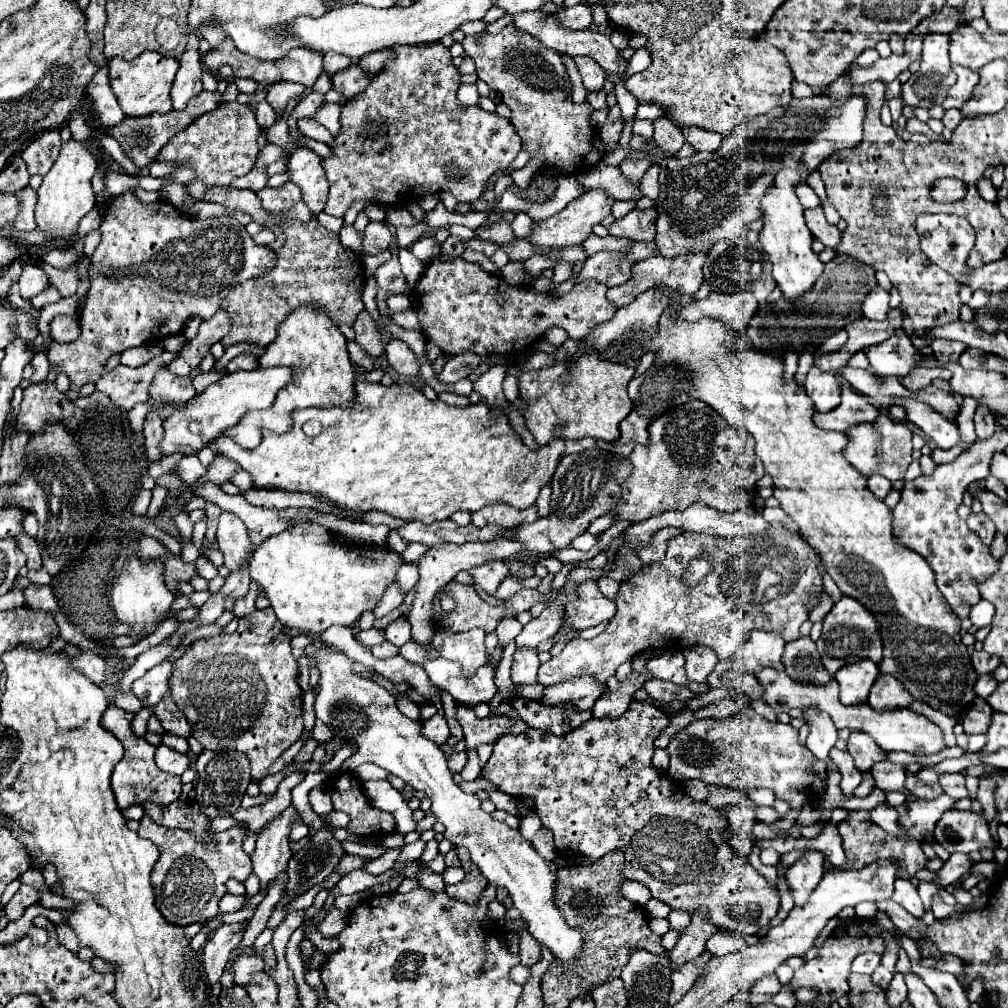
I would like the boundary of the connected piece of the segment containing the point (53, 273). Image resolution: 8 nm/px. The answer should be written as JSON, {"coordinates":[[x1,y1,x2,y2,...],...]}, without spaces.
{"coordinates":[[43,261,39,262,38,266,46,272,50,284,58,289,62,298,68,298,76,294,76,290,78,290,78,280,80,280,77,272,79,261,67,270,56,270,56,268,52,268,50,264]]}

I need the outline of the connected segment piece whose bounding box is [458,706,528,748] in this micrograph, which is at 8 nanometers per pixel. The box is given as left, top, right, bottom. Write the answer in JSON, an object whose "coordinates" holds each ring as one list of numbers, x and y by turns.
{"coordinates":[[458,706,458,722,464,728,464,740,468,748,476,748,482,742,496,742,502,734,520,734,528,730,524,722,512,722,508,716,488,716,484,720,476,718,472,708]]}

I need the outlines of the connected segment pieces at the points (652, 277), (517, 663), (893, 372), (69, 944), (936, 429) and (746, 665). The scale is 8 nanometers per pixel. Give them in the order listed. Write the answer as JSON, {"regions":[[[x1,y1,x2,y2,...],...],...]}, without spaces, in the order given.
{"regions":[[[688,254,688,256,678,256,678,258,662,258,662,256,652,256,648,260,638,262,638,266,634,266,634,278,626,284,622,284,620,288,610,288,606,298,616,306,624,306,628,304,638,292,643,292,656,284,664,284,668,288,672,288,678,294,694,294,700,284,702,284,702,266,706,262,706,254]],[[516,650,512,664,512,682,514,684,534,684,538,674,540,660,532,650]],[[896,332,892,338,864,348,864,354,868,356,874,372,882,376,904,378,918,366,926,366,926,368,940,366,934,358,924,358,918,352,918,348,910,344,910,338,906,338,906,332]],[[56,926,56,932,58,936,58,940,62,942,62,945,68,950,77,953,80,949,79,939,76,934,74,934,74,930,70,928,70,926]],[[894,398,894,402,896,406,902,404,906,418,914,422,918,428,922,428,936,442,938,448,950,450,952,446,960,444,962,438,960,438,960,430,956,422,950,422,948,418,944,418,930,406,916,402,914,398]],[[752,632,750,640,744,644,744,648,734,656,732,670,742,670,746,674,758,674,764,668,774,668,776,672,782,672,782,650,784,640,778,634,772,632]]]}

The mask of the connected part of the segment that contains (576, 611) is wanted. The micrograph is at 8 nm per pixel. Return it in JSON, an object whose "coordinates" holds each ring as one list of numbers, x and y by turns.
{"coordinates":[[594,580,580,582,574,586,574,592,578,598,566,602,566,614,572,627,578,630,594,628,602,622,608,622,616,614,614,602,600,594]]}

